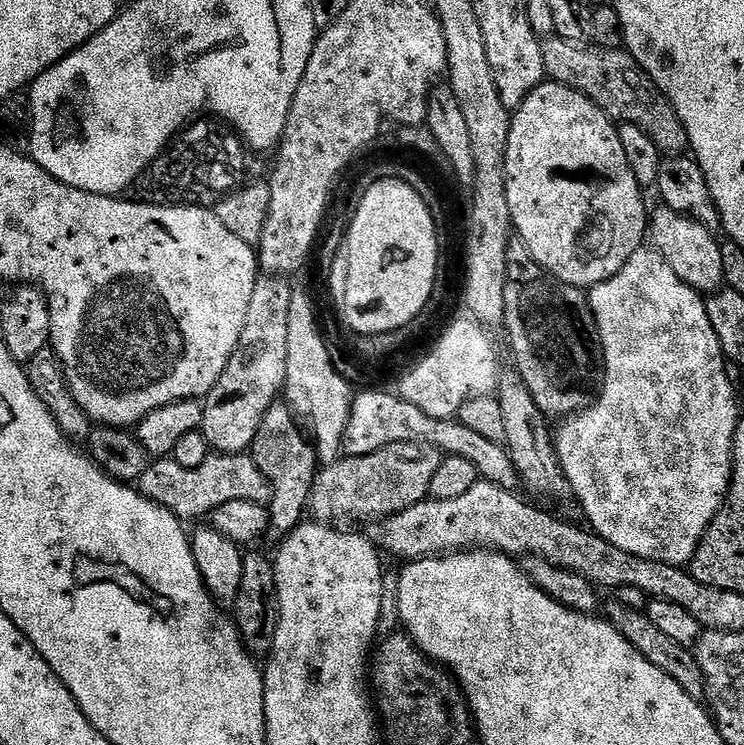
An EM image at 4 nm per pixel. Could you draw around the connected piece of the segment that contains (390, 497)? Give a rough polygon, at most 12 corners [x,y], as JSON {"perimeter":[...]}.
{"perimeter":[[391,444],[321,467],[319,523],[377,520],[429,499],[442,461]]}

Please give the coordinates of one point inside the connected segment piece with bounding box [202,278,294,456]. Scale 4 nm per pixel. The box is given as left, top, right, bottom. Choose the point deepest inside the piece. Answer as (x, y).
(234, 409)

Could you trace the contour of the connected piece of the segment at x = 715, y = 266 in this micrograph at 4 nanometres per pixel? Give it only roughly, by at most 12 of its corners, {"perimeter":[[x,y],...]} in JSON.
{"perimeter":[[665,206],[651,247],[695,292],[721,291],[713,229]]}

